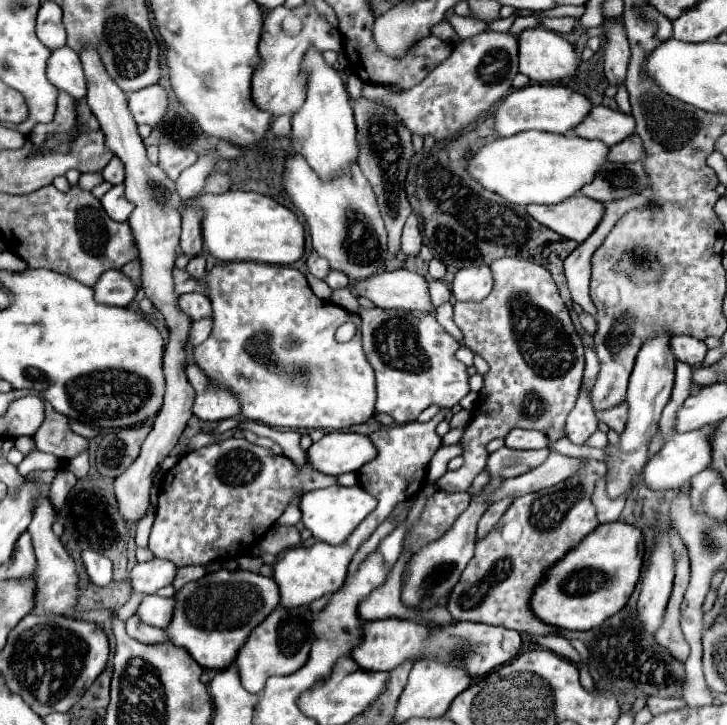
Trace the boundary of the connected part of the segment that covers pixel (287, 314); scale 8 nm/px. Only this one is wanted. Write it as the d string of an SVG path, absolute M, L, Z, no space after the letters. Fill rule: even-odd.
M221 263L215 265L209 273L207 273L207 287L209 287L209 301L213 307L213 331L209 335L209 339L205 339L205 343L197 345L193 349L193 363L209 377L213 379L219 387L229 389L237 401L241 403L241 415L245 415L251 421L259 421L271 427L289 427L289 429L327 429L327 431L335 431L335 429L347 429L351 425L357 423L365 423L367 419L373 417L375 411L375 375L373 375L373 367L369 365L363 349L361 349L361 319L355 313L349 313L337 305L327 305L327 301L315 297L315 293L311 291L305 275L297 269L293 269L291 265L263 265L263 263ZM343 323L355 323L357 325L357 335L347 341L347 343L337 343L335 341L335 331L339 329L339 325Z

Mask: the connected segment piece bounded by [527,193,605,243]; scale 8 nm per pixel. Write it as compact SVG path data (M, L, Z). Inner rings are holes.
M579 193L559 205L529 205L527 211L533 219L557 231L565 239L583 243L601 223L605 205Z

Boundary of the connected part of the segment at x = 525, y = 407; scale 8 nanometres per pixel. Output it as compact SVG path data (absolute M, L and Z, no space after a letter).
M497 259L491 265L491 273L495 279L491 295L481 303L455 303L455 323L463 331L463 341L471 351L479 353L487 363L489 371L483 375L485 379L485 395L477 401L477 409L473 411L473 417L469 425L463 431L463 437L459 445L463 447L463 467L457 471L447 471L443 477L437 479L437 487L447 493L467 491L473 483L473 479L485 469L487 463L487 449L485 445L497 437L505 437L511 429L523 427L523 429L539 429L543 431L551 441L557 441L565 435L565 419L575 405L577 393L581 389L583 381L583 343L577 335L573 321L569 317L569 309L563 303L559 289L551 277L551 273L533 261L523 259Z

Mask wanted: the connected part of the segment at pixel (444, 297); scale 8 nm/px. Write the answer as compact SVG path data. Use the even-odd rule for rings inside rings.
M429 281L429 295L433 305L441 305L451 299L451 291L443 281Z

